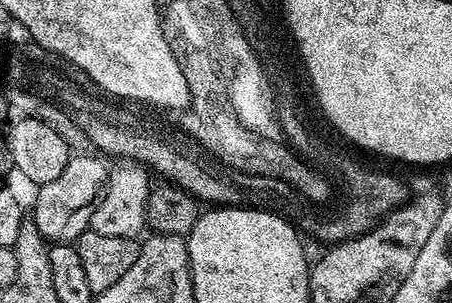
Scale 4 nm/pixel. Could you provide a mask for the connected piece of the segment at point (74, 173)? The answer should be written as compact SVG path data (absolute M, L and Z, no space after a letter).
M72 156L65 171L61 171L61 175L53 179L53 183L38 186L36 193L39 194L35 197L33 220L37 231L41 231L41 235L46 237L48 242L75 243L81 234L90 230L93 211L99 206L107 187L109 169L97 158L89 156Z

